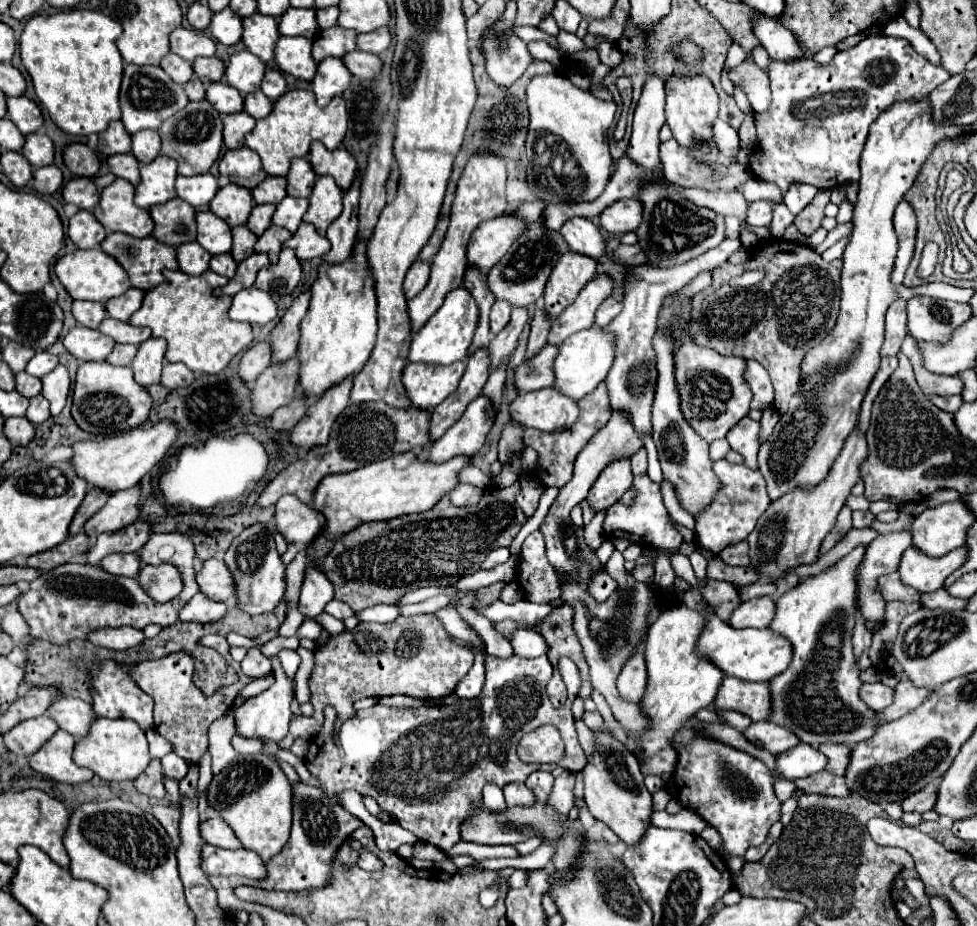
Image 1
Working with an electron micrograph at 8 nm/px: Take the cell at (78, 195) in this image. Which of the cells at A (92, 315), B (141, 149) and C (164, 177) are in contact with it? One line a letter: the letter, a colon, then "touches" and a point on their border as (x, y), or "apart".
A: apart
B: apart
C: apart

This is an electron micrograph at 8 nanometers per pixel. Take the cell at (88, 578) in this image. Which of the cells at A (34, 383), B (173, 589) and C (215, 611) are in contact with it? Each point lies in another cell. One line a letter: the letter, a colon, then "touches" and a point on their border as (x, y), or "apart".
A: apart
B: touches (153, 597)
C: touches (185, 603)

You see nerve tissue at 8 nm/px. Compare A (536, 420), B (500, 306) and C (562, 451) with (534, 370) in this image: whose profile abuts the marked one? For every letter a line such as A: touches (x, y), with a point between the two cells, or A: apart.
A: touches (535, 389)
B: apart
C: apart

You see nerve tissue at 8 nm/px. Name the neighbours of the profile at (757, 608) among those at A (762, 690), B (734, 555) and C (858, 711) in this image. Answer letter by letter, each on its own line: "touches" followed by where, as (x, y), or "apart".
A: apart
B: apart
C: touches (775, 612)

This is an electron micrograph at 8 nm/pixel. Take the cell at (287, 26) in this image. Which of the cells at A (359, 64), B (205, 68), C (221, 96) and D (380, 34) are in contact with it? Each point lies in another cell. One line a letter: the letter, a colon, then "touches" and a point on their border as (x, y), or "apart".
A: apart
B: apart
C: apart
D: apart

